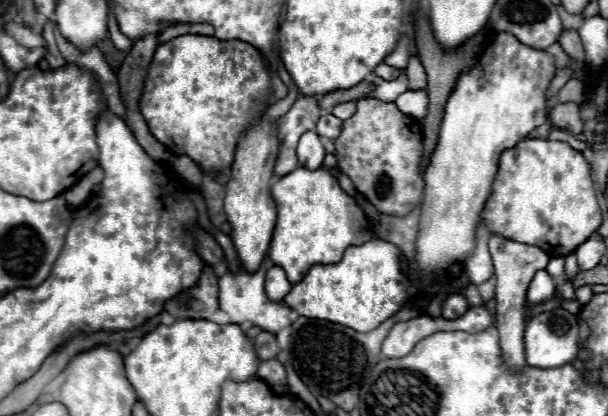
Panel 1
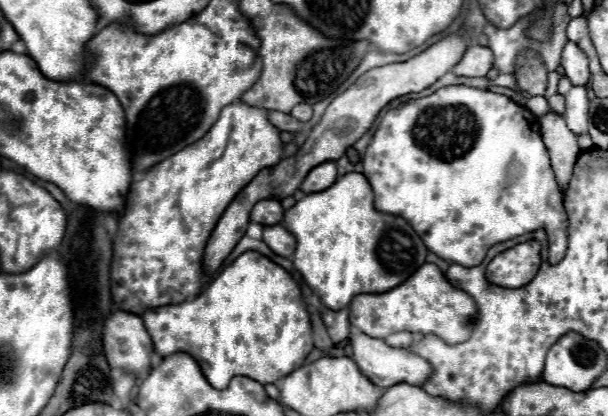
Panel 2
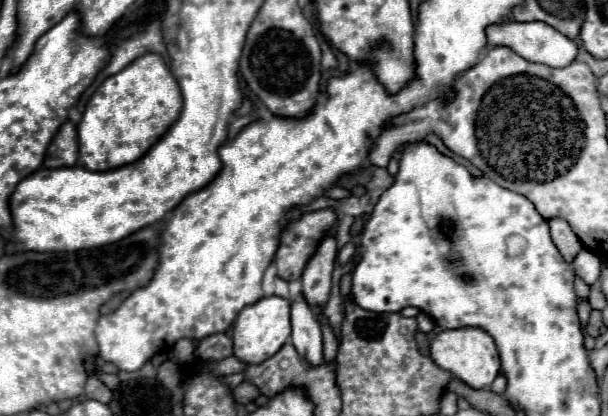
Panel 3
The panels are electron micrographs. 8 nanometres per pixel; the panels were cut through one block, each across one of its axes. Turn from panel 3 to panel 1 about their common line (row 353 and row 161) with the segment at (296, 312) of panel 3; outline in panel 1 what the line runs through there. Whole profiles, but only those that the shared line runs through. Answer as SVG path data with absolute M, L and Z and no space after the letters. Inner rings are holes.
M306 132L298 142L296 156L298 156L298 164L302 168L308 168L308 170L322 168L322 160L324 160L326 152L320 142L320 136L316 132Z

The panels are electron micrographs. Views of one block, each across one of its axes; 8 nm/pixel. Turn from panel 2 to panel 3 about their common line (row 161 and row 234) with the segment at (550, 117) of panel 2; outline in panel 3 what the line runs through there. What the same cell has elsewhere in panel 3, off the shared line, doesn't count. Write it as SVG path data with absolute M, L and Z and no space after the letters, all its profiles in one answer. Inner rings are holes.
M552 218L548 220L550 224L550 234L552 234L552 242L556 244L558 252L562 254L562 258L566 262L572 262L576 258L576 254L584 248L582 242L578 240L578 236L572 232L570 224L566 220L560 218Z

